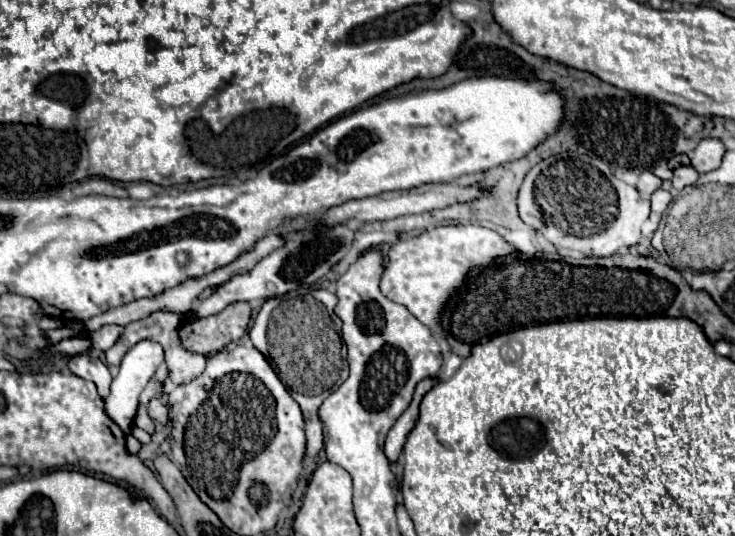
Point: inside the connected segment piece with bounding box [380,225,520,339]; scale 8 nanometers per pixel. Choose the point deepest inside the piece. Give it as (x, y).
(421, 273)

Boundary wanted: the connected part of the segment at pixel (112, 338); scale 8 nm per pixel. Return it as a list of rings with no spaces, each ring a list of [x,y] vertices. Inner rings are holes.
[[[104,325],[102,329],[94,331],[94,335],[92,335],[92,347],[94,349],[102,349],[102,351],[110,349],[120,339],[122,331],[124,331],[122,325]]]

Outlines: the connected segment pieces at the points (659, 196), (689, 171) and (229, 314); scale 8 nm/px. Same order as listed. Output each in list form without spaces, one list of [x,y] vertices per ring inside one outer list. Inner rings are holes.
[[[658,189],[658,191],[654,191],[654,193],[652,193],[652,197],[650,197],[650,203],[652,203],[650,219],[652,219],[654,223],[658,223],[658,221],[660,221],[662,213],[664,213],[664,209],[668,207],[668,203],[670,203],[670,201],[672,201],[672,195],[670,195],[668,191],[664,191],[664,189]]]
[[[678,167],[678,169],[674,169],[672,187],[674,187],[676,191],[682,191],[684,187],[696,183],[696,179],[698,179],[698,173],[696,173],[692,167]]]
[[[232,303],[220,313],[202,319],[188,319],[180,325],[180,341],[190,353],[216,355],[226,345],[242,339],[252,317],[250,303]]]

